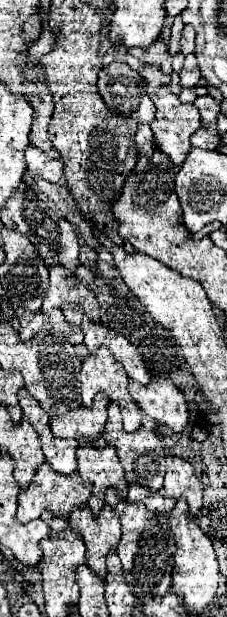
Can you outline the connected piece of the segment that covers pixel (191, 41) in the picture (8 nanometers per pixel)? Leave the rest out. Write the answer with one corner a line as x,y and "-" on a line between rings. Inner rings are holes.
185,25
183,33
181,33
181,53
187,55
193,51
195,51
195,33
193,33
191,25

